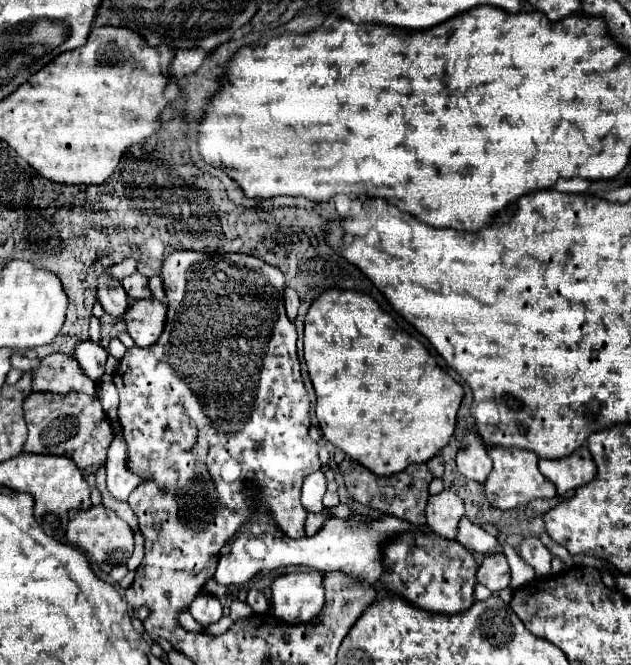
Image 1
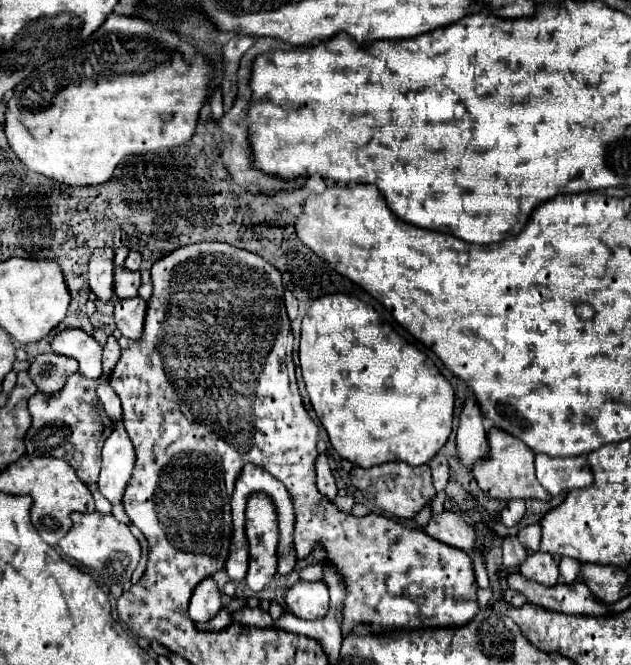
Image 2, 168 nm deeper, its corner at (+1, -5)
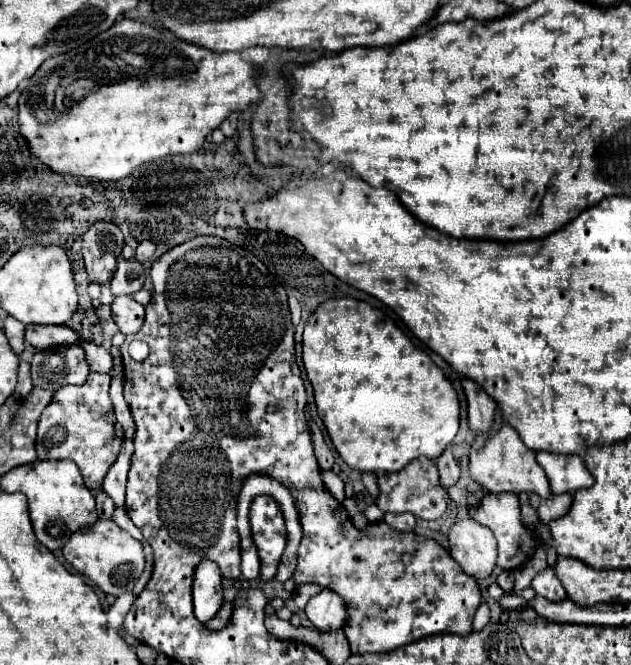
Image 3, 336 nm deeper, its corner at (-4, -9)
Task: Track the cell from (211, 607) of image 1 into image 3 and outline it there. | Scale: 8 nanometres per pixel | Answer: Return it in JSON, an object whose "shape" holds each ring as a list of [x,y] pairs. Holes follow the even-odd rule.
{"shape":[[[202,560],[194,570],[192,582],[192,596],[194,596],[194,614],[196,618],[206,624],[222,606],[222,574],[216,562]]]}

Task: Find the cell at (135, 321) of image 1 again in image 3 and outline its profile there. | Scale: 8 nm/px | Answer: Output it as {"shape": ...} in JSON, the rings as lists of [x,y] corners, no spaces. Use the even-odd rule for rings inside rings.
{"shape":[[[116,296],[110,304],[110,312],[112,320],[124,334],[134,334],[144,324],[144,306],[138,304],[132,296]]]}

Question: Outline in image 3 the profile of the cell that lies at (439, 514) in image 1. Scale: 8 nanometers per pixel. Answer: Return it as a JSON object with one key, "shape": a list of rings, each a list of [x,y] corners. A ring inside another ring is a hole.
{"shape":[[[464,518],[450,528],[450,554],[462,566],[466,574],[476,580],[484,580],[496,566],[496,542],[494,534],[486,526]]]}

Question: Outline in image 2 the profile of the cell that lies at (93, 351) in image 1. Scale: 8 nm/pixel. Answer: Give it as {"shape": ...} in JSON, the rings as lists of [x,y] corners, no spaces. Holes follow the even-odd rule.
{"shape":[[[67,328],[53,338],[51,344],[55,354],[75,358],[79,362],[79,374],[85,378],[99,378],[101,368],[101,346],[83,330]]]}

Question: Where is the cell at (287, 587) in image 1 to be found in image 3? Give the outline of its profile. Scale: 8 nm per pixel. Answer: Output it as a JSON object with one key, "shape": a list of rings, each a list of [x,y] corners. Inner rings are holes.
{"shape":[[[322,590],[306,604],[306,616],[320,632],[334,632],[346,626],[346,602],[332,590]]]}

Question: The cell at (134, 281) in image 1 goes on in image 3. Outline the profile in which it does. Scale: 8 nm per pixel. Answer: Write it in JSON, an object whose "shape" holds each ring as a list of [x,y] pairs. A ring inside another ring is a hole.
{"shape":[[[122,260],[118,262],[118,268],[110,280],[110,290],[114,296],[118,294],[128,294],[132,296],[144,286],[144,268],[140,262],[130,262]]]}

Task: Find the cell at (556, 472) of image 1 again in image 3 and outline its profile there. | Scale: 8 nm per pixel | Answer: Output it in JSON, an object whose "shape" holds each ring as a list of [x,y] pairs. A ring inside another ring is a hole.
{"shape":[[[536,454],[536,460],[546,470],[552,494],[574,494],[594,484],[584,460],[576,454]]]}

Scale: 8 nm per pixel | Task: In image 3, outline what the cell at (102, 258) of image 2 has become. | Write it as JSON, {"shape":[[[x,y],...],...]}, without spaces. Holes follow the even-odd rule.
{"shape":[[[98,220],[82,234],[82,256],[92,282],[102,284],[112,278],[122,248],[124,236],[114,222]]]}

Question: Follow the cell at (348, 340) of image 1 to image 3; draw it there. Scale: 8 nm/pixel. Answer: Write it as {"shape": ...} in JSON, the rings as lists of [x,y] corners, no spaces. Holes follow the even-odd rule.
{"shape":[[[338,298],[338,300],[326,300],[322,302],[314,312],[312,316],[308,318],[306,322],[306,328],[304,328],[304,342],[302,342],[302,348],[304,348],[304,366],[306,366],[306,374],[308,374],[308,380],[312,382],[312,388],[314,388],[314,398],[316,398],[316,406],[318,410],[322,410],[322,422],[328,430],[328,436],[334,444],[334,448],[338,450],[340,458],[354,470],[360,470],[360,472],[398,472],[402,470],[408,462],[412,462],[414,458],[418,456],[426,456],[426,458],[438,458],[444,448],[454,440],[456,432],[458,432],[458,422],[460,422],[460,404],[458,404],[458,394],[456,390],[452,388],[452,384],[446,380],[444,372],[430,360],[430,356],[422,350],[418,350],[418,347],[410,342],[410,338],[406,338],[406,334],[390,320],[386,318],[380,310],[372,308],[370,304],[366,302],[360,302],[360,300],[354,300],[354,298]]]}

